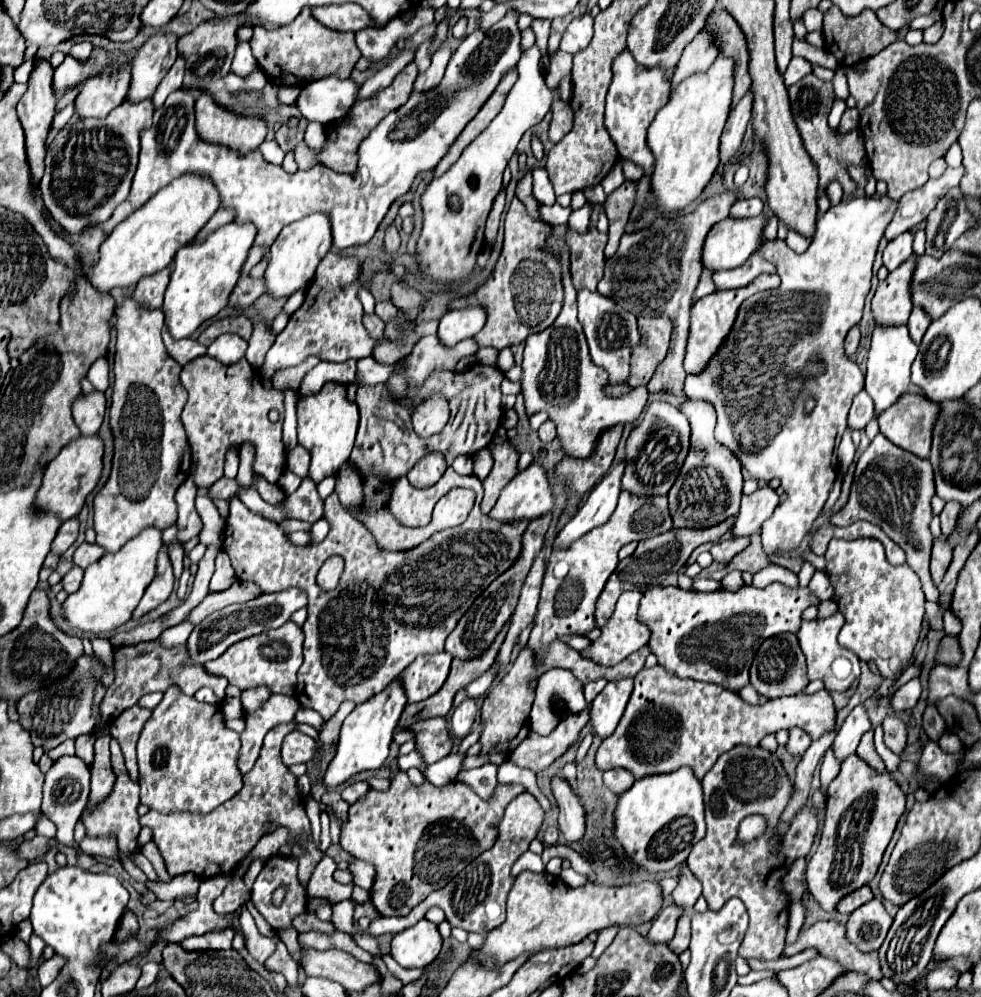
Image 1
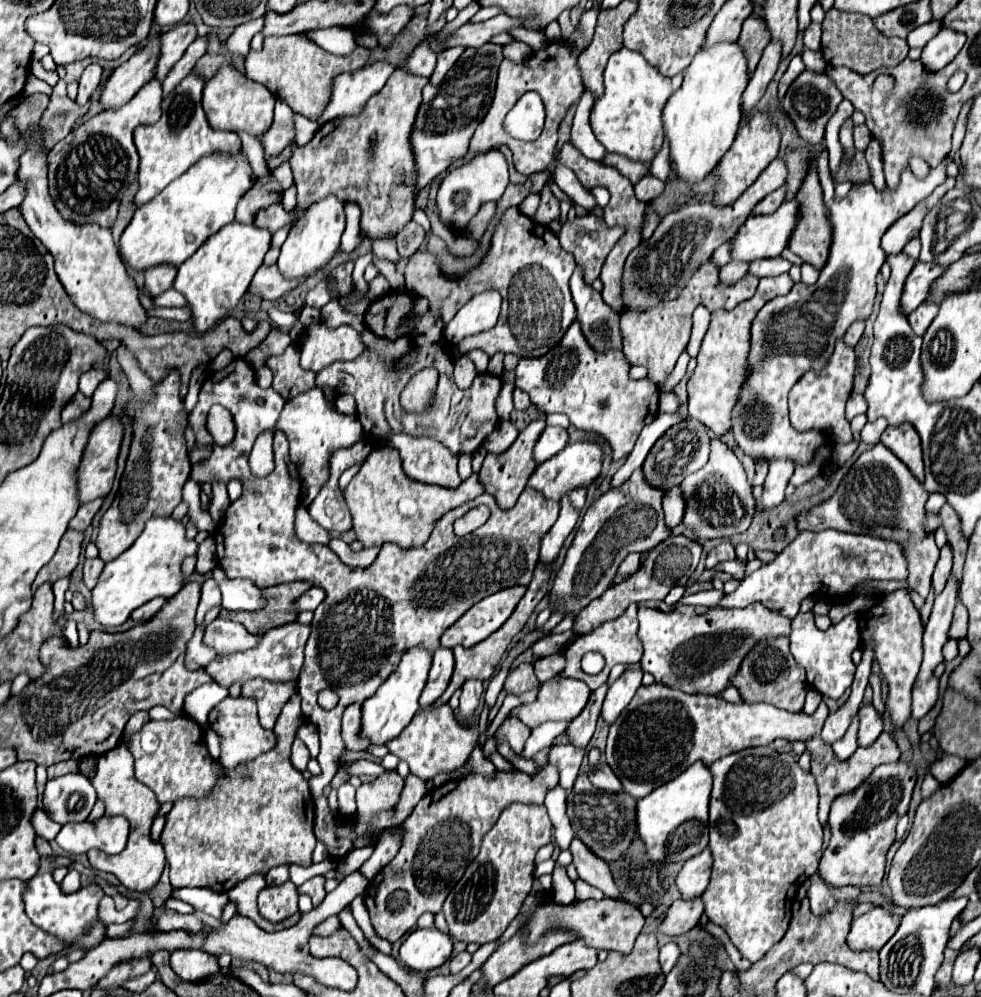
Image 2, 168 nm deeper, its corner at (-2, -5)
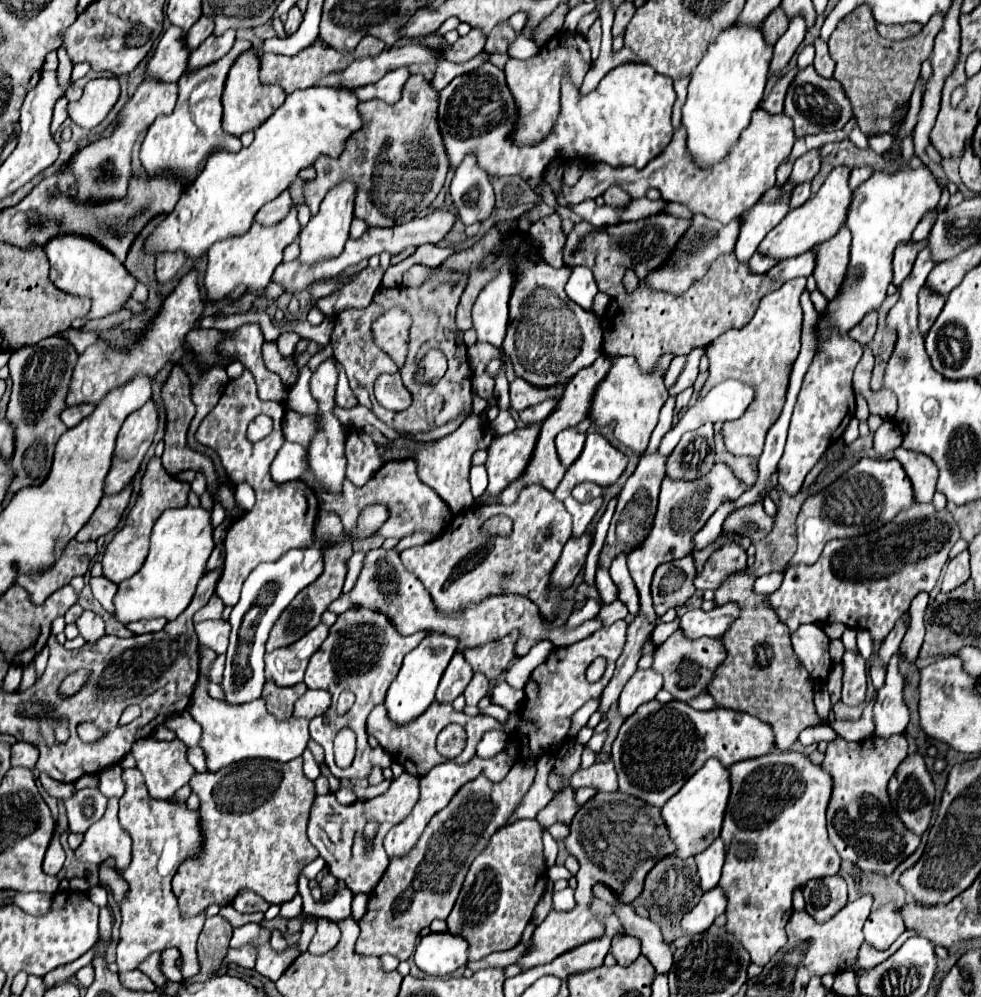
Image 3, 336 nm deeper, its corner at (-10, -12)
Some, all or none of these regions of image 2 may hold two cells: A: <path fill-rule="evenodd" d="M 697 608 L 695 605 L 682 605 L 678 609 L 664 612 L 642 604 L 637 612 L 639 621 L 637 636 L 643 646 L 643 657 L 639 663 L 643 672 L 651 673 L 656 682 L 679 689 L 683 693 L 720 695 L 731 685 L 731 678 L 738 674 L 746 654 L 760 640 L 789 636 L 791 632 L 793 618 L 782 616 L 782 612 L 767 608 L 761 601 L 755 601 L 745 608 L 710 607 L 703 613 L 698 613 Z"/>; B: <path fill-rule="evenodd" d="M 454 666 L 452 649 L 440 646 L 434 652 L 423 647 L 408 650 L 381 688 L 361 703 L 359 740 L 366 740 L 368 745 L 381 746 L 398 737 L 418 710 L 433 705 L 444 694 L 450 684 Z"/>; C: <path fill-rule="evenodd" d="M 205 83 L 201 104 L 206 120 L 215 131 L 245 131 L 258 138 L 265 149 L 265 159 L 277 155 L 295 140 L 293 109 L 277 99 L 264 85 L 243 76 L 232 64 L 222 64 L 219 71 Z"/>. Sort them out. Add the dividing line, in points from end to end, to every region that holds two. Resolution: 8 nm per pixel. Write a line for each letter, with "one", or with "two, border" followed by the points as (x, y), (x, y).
A: one
B: two, border (433, 652), (428, 676), (418, 697), (419, 709)
C: two, border (277, 99), (274, 103), (273, 118), (260, 139)

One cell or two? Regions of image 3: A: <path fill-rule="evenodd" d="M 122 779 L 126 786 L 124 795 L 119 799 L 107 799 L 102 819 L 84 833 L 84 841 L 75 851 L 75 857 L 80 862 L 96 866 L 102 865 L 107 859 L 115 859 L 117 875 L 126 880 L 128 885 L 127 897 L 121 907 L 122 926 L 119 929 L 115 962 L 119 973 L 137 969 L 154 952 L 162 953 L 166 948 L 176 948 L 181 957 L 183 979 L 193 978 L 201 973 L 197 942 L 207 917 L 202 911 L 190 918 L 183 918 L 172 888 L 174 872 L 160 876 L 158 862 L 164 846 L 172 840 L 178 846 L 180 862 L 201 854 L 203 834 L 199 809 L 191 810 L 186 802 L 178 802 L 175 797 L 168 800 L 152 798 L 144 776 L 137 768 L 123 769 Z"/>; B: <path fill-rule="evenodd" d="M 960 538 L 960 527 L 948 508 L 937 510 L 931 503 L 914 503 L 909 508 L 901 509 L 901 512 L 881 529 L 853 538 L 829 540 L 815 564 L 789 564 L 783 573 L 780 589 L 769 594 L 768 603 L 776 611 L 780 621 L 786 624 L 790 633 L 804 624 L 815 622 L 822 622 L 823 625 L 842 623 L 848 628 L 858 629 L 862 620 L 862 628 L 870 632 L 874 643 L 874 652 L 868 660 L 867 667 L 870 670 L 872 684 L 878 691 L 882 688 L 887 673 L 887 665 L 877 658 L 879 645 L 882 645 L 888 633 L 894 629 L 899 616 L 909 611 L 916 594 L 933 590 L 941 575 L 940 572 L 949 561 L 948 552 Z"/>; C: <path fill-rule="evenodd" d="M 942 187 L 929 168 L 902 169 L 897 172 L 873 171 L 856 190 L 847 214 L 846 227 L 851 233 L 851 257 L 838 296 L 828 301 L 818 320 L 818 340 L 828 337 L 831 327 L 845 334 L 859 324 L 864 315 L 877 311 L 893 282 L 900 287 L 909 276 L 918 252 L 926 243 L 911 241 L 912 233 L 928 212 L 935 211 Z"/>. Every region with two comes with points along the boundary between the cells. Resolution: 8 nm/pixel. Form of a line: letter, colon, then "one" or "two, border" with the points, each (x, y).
A: two, border (119, 799), (118, 823), (129, 835), (131, 841), (129, 863), (125, 867), (117, 869)
B: one
C: two, border (910, 241), (903, 242), (893, 253), (893, 281)

